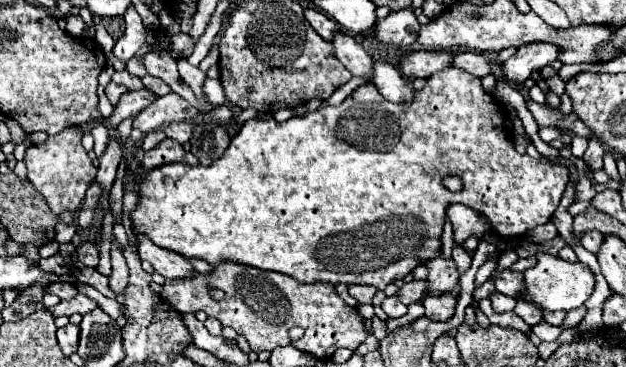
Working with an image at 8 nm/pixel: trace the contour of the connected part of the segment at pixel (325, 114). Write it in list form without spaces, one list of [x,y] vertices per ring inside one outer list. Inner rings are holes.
[[[455,67],[443,69],[427,79],[427,85],[415,93],[413,103],[391,103],[387,101],[375,85],[365,83],[357,87],[341,105],[337,107],[321,107],[317,111],[311,111],[301,117],[291,117],[285,123],[277,123],[275,119],[251,119],[247,121],[241,131],[231,139],[227,151],[213,161],[209,167],[203,165],[187,165],[187,163],[169,163],[169,165],[159,165],[151,171],[143,171],[137,177],[139,189],[139,201],[137,207],[131,211],[131,225],[135,235],[145,235],[149,237],[157,247],[163,247],[167,251],[175,251],[183,257],[195,257],[203,259],[209,265],[217,267],[221,261],[233,261],[249,267],[257,267],[263,271],[275,271],[283,273],[289,277],[295,277],[299,283],[315,283],[315,281],[327,281],[327,283],[345,283],[345,285],[373,285],[377,289],[385,289],[389,283],[403,279],[407,273],[411,273],[417,265],[423,261],[433,259],[433,255],[441,253],[441,231],[443,231],[443,219],[445,211],[451,203],[461,203],[467,205],[481,215],[485,215],[491,221],[493,231],[499,237],[513,239],[521,237],[525,231],[543,225],[551,221],[565,187],[569,183],[569,171],[567,167],[561,165],[551,165],[545,161],[531,159],[527,155],[519,155],[509,141],[509,129],[507,129],[507,113],[501,109],[499,101],[483,91],[481,81],[465,71],[457,71]],[[447,175],[457,175],[463,179],[463,191],[451,193],[443,187],[443,177]]]

